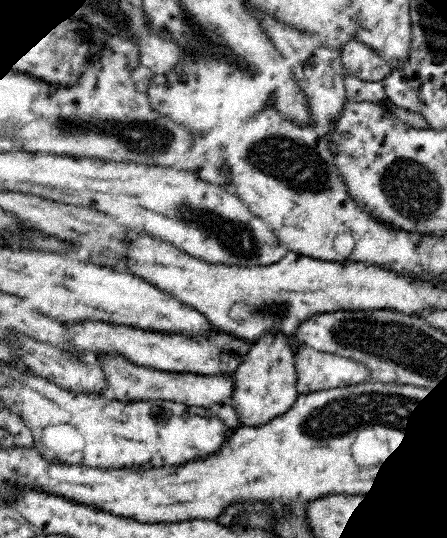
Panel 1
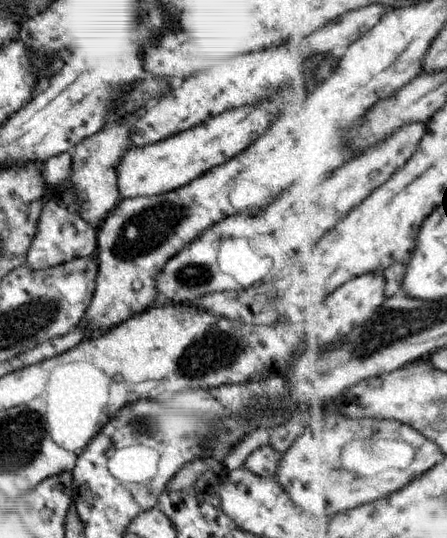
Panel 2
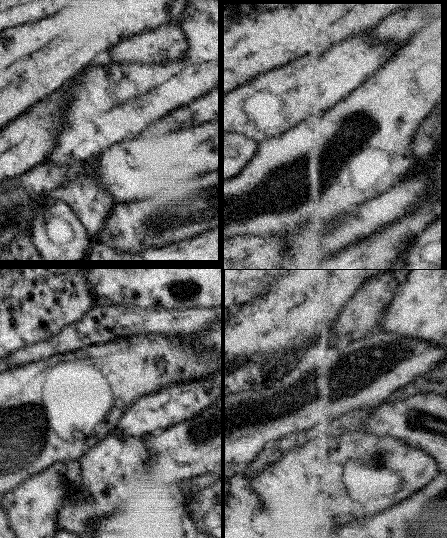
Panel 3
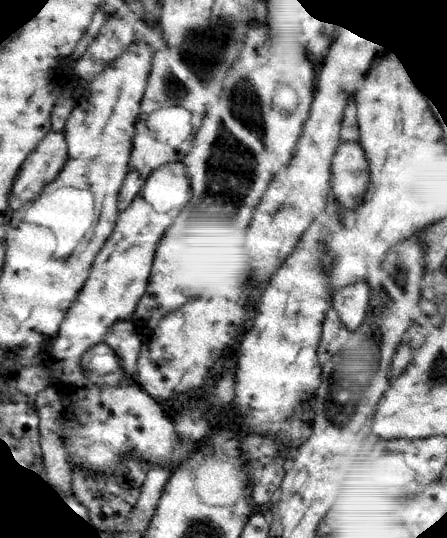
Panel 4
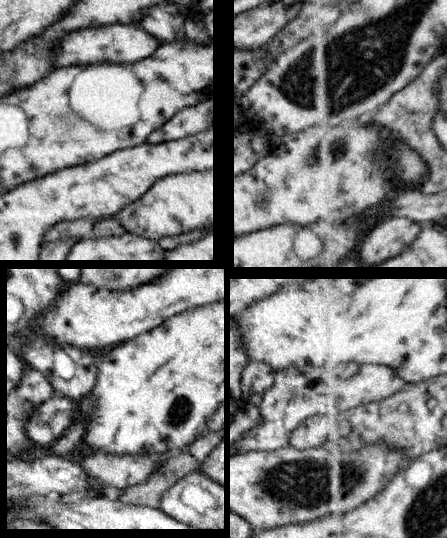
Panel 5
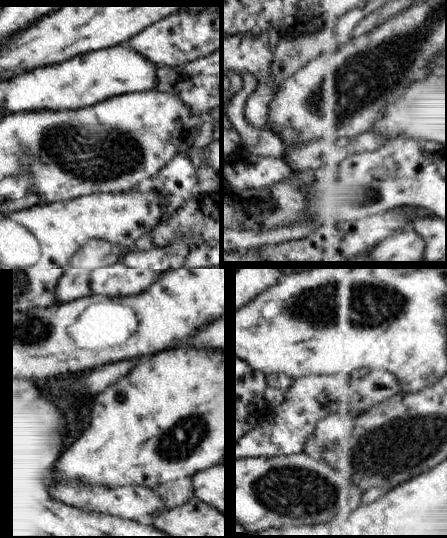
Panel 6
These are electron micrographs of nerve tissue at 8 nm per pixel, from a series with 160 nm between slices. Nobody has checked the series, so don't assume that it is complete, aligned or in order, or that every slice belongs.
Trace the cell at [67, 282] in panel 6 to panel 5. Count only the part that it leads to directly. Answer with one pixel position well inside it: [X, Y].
[52, 254]

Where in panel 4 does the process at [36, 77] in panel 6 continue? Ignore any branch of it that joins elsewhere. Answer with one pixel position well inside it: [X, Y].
[41, 168]

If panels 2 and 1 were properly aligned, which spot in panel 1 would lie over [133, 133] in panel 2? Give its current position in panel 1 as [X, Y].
[184, 383]

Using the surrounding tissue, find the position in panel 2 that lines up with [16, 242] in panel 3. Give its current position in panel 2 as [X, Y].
[7, 248]

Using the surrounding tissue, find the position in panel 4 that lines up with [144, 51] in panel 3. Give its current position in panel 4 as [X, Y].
[48, 176]

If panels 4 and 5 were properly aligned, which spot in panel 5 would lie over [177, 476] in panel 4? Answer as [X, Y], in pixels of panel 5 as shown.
[46, 368]

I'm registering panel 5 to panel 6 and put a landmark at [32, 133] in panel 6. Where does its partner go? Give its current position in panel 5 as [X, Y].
[6, 110]

